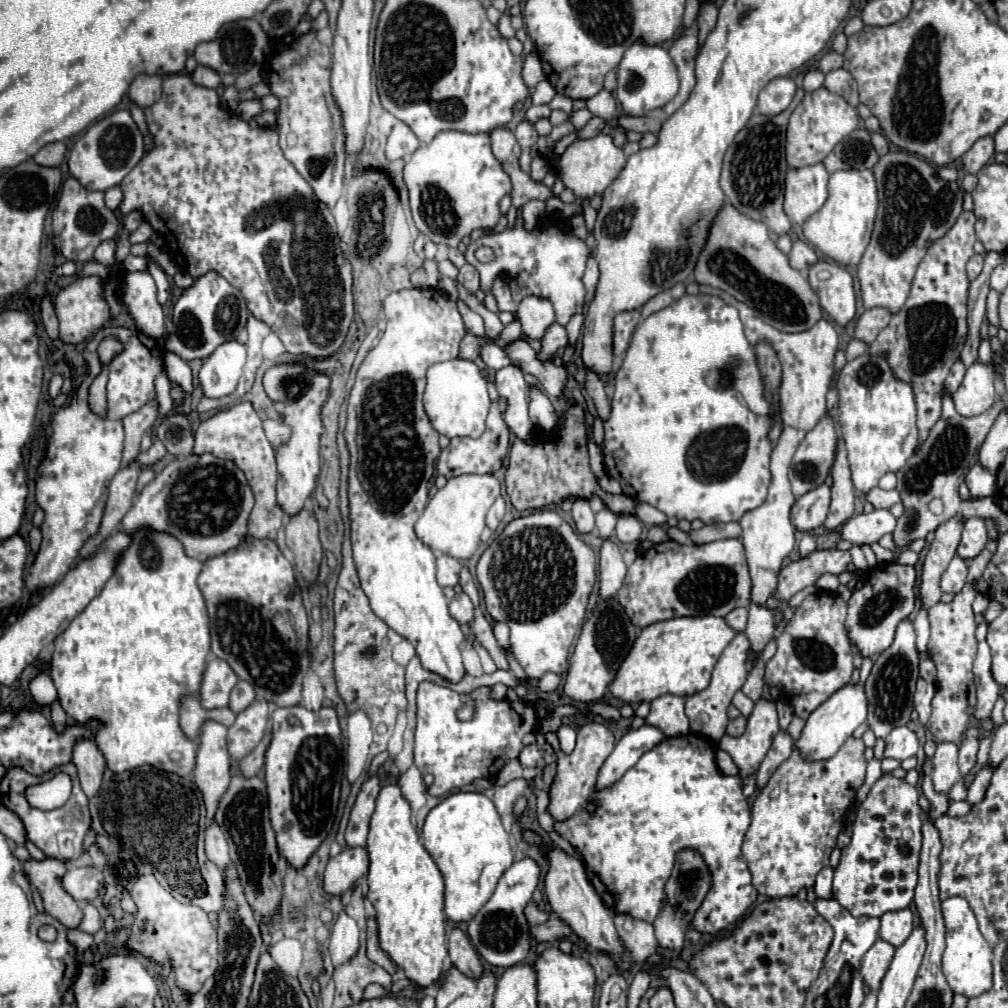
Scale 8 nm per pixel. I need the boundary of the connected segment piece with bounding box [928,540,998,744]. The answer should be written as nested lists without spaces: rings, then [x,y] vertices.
[[[988,540],[984,550],[970,562],[970,572],[966,586],[954,596],[952,602],[944,604],[938,602],[928,610],[930,618],[930,642],[928,642],[928,654],[934,660],[938,668],[938,692],[932,700],[932,716],[928,720],[928,730],[936,736],[938,742],[952,740],[954,744],[960,744],[960,732],[964,732],[964,724],[968,724],[972,716],[972,708],[976,704],[976,690],[972,684],[972,662],[976,656],[976,622],[972,612],[972,600],[976,596],[972,584],[982,576],[988,560],[994,556],[998,546],[998,540]]]

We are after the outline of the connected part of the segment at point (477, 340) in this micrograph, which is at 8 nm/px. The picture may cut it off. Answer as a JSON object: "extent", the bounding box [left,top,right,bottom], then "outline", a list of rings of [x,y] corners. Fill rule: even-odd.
{"extent":[458,334,488,360],"outline":[[[468,334],[468,336],[462,340],[462,344],[460,344],[460,356],[458,356],[458,358],[476,360],[478,350],[480,350],[480,346],[482,346],[484,342],[488,342],[486,336],[470,336],[470,334]]]}

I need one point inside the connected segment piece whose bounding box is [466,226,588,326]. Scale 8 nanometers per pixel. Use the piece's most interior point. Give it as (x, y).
(550, 262)

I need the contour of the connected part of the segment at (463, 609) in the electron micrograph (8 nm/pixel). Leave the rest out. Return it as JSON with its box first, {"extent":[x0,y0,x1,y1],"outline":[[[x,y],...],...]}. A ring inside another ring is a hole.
{"extent":[450,592,474,624],"outline":[[[462,592],[456,594],[454,600],[450,602],[450,614],[460,622],[460,624],[470,624],[474,618],[474,606],[470,602],[470,598]]]}

